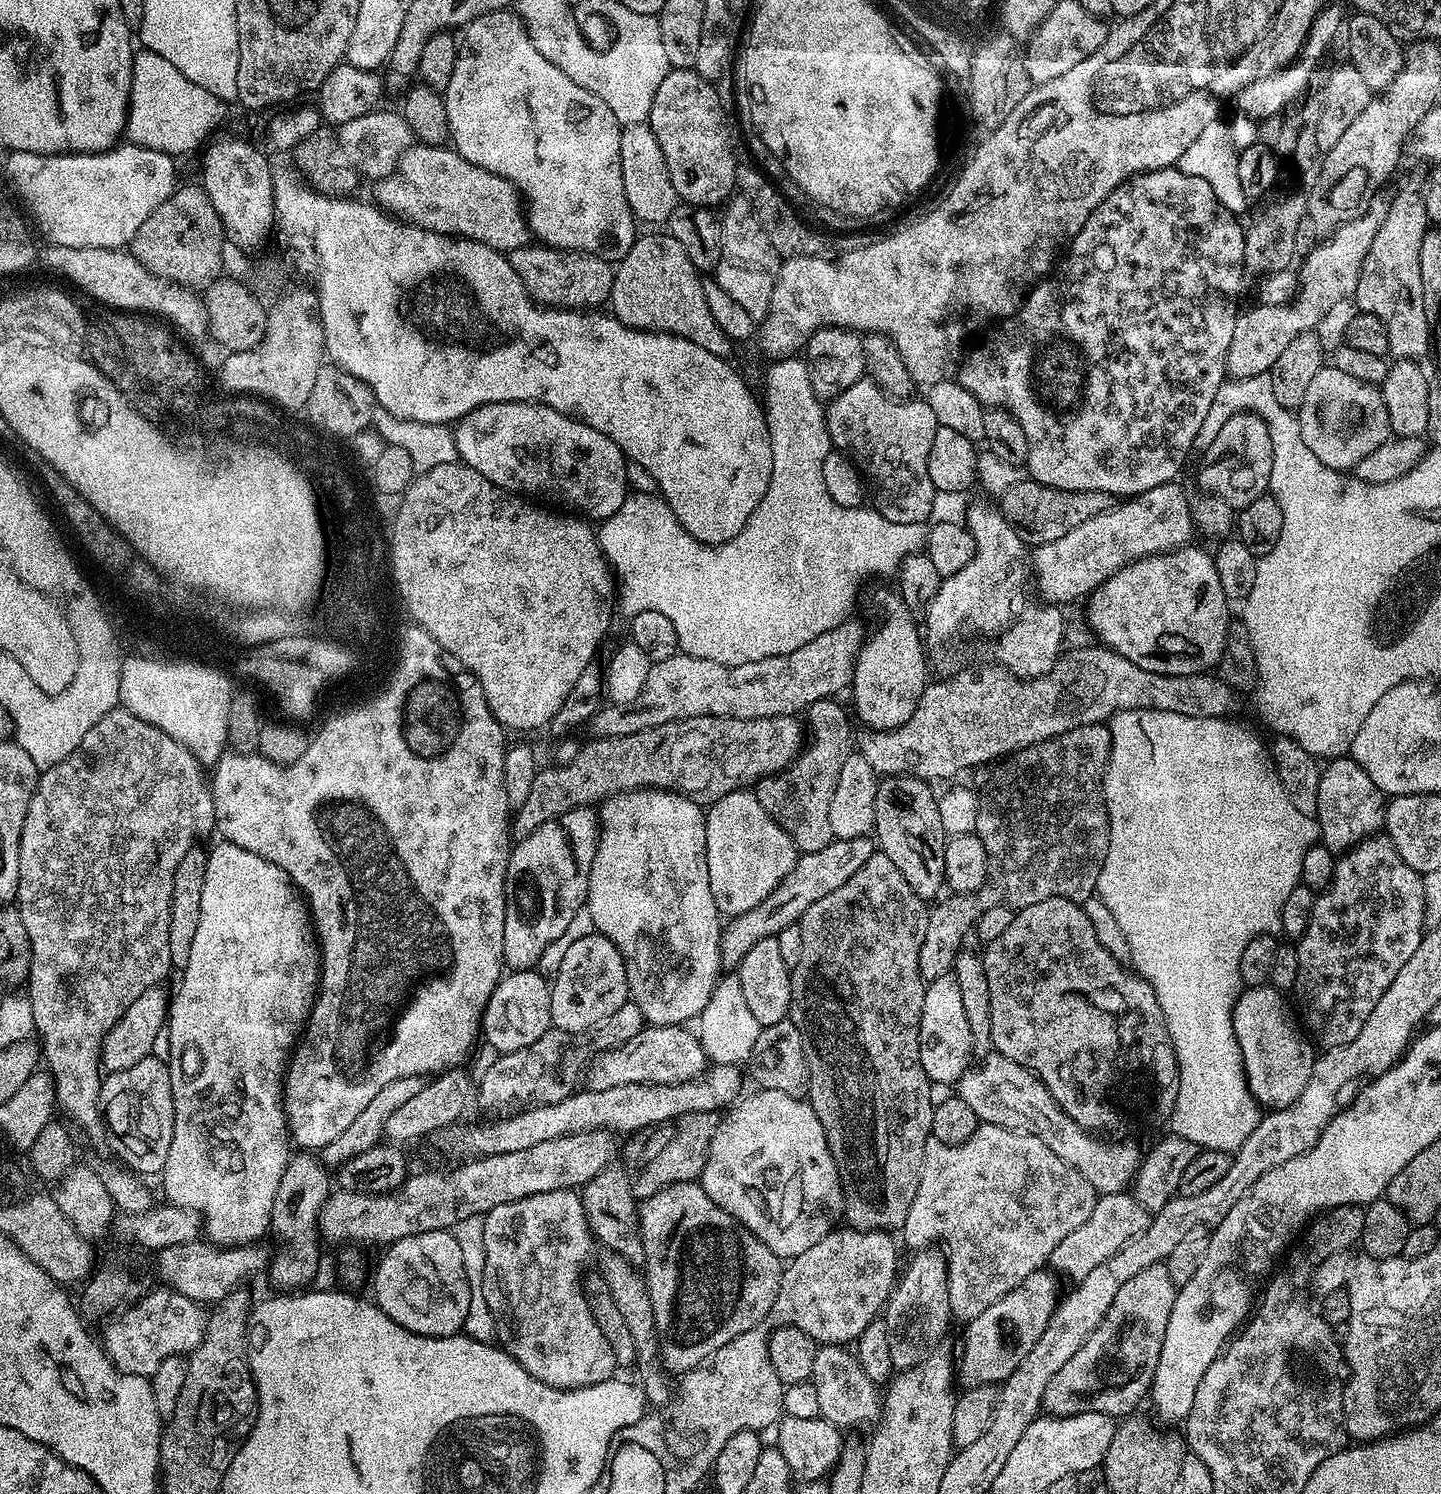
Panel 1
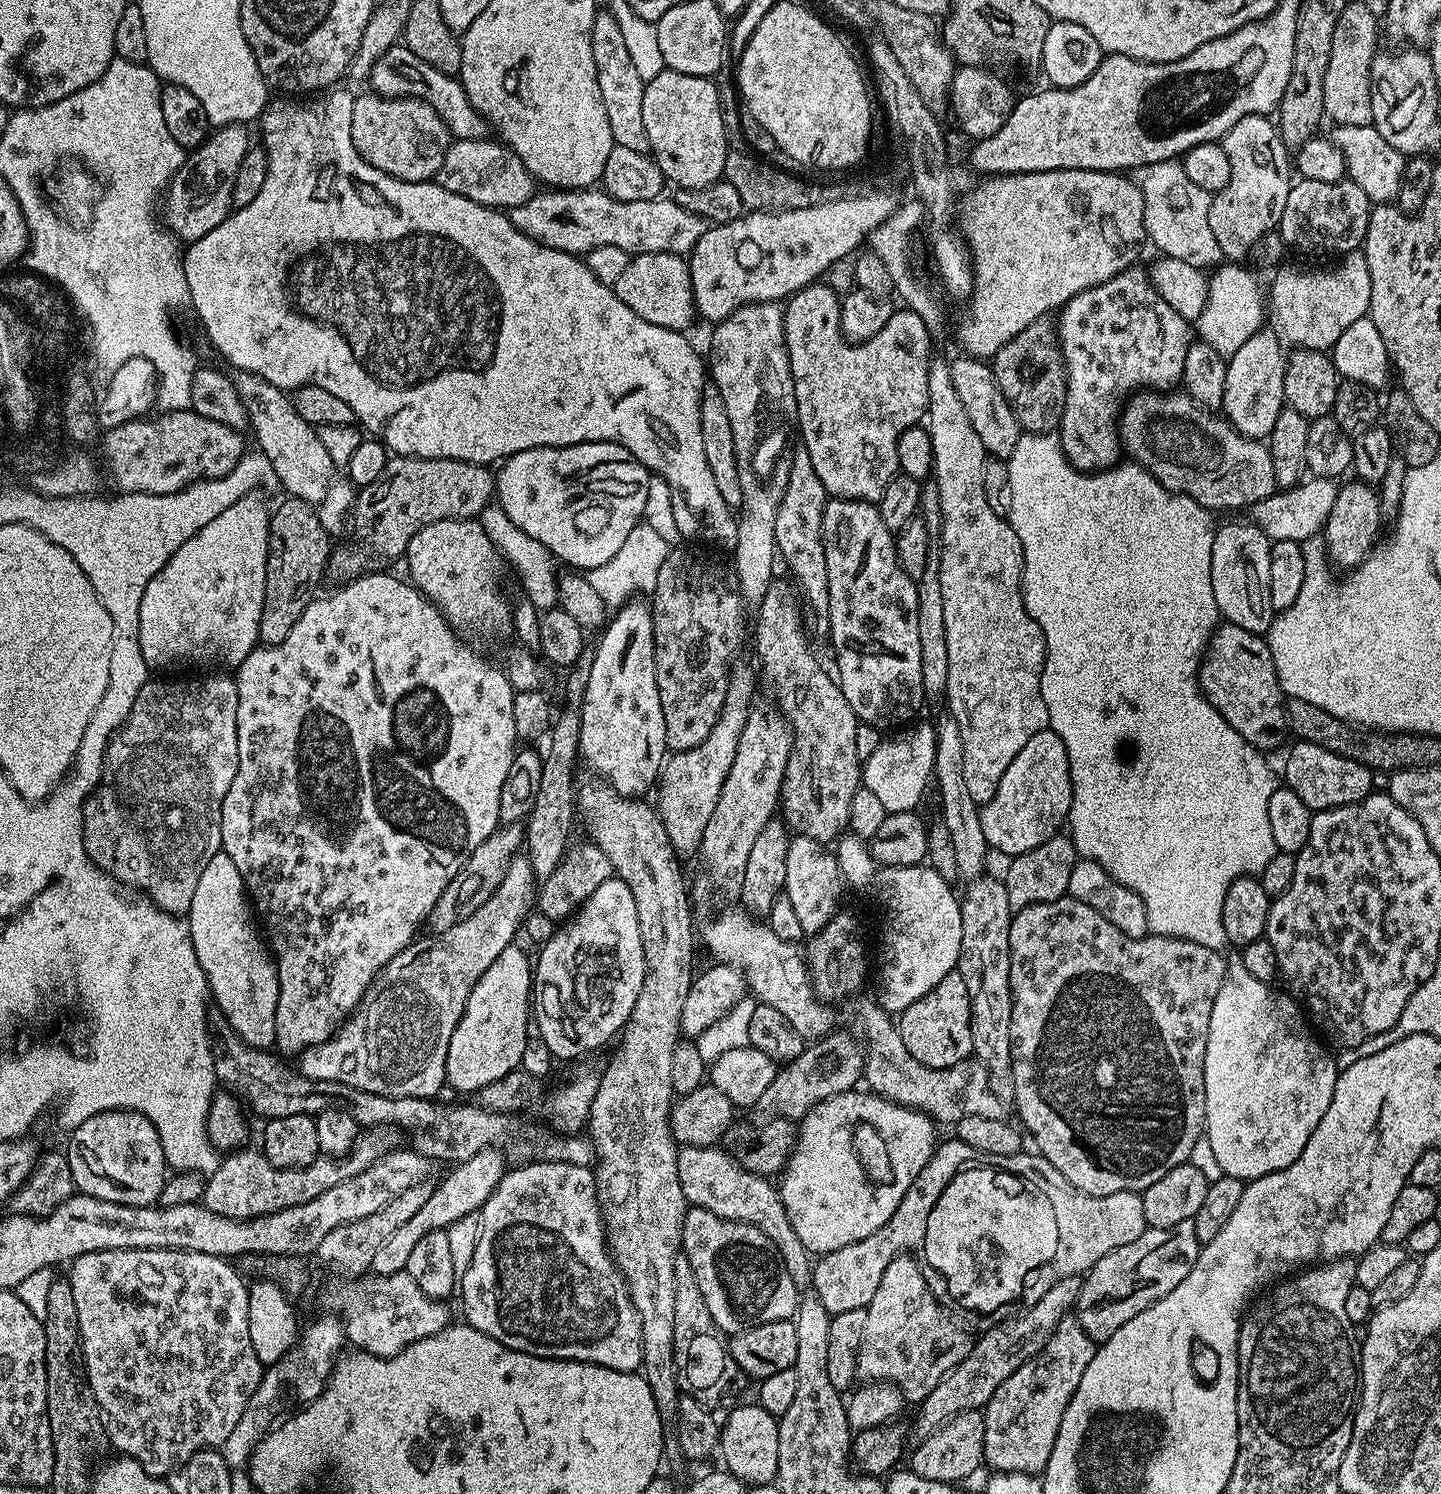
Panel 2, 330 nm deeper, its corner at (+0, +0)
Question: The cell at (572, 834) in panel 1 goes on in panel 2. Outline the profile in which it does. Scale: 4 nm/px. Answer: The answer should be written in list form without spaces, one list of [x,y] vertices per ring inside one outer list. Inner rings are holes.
[[[629,602],[619,609],[609,619],[606,627],[603,629],[600,644],[595,645],[594,664],[590,671],[590,682],[587,683],[585,690],[584,705],[581,706],[581,732],[580,732],[580,748],[579,759],[588,763],[588,768],[592,772],[597,772],[599,779],[607,784],[609,788],[615,788],[619,796],[631,796],[633,798],[643,797],[644,791],[648,787],[657,783],[664,767],[666,757],[669,755],[670,749],[666,742],[666,718],[662,718],[662,702],[658,698],[658,678],[656,677],[656,667],[654,666],[654,638],[652,637],[652,609],[647,603],[636,604],[637,602]]]

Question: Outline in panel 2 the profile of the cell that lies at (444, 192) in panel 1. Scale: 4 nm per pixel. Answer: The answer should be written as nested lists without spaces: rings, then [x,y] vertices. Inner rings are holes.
[[[544,190],[537,191],[529,201],[511,209],[510,219],[522,234],[526,234],[531,240],[539,244],[545,244],[547,248],[571,252],[573,254],[586,254],[595,248],[602,246],[618,246],[626,250],[632,256],[643,252],[679,252],[691,253],[692,248],[702,238],[706,227],[698,214],[690,214],[690,210],[682,210],[682,206],[676,204],[675,199],[657,198],[655,200],[639,200],[638,202],[626,202],[615,200],[603,190]]]

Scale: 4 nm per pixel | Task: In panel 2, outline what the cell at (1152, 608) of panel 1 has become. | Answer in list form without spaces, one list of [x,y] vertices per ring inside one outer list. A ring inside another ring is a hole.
[[[1227,622],[1221,625],[1221,628],[1213,636],[1211,633],[1206,640],[1198,673],[1201,693],[1208,699],[1210,706],[1214,706],[1214,710],[1218,710],[1218,714],[1222,714],[1222,718],[1230,726],[1234,726],[1234,730],[1238,730],[1242,738],[1246,738],[1248,744],[1260,750],[1272,748],[1280,736],[1280,731],[1285,731],[1286,728],[1286,700],[1285,697],[1280,697],[1280,679],[1276,673],[1274,658],[1268,649],[1268,641],[1263,635],[1242,630],[1242,626]]]

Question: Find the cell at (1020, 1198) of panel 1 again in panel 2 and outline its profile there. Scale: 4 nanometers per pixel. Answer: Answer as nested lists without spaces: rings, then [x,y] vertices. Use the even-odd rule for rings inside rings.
[[[901,1254],[889,1262],[878,1290],[874,1290],[874,1298],[868,1303],[856,1378],[860,1382],[887,1381],[900,1389],[905,1401],[919,1402],[926,1399],[934,1386],[938,1386],[942,1377],[962,1363],[970,1339],[944,1313],[924,1277],[925,1269],[910,1257]]]

